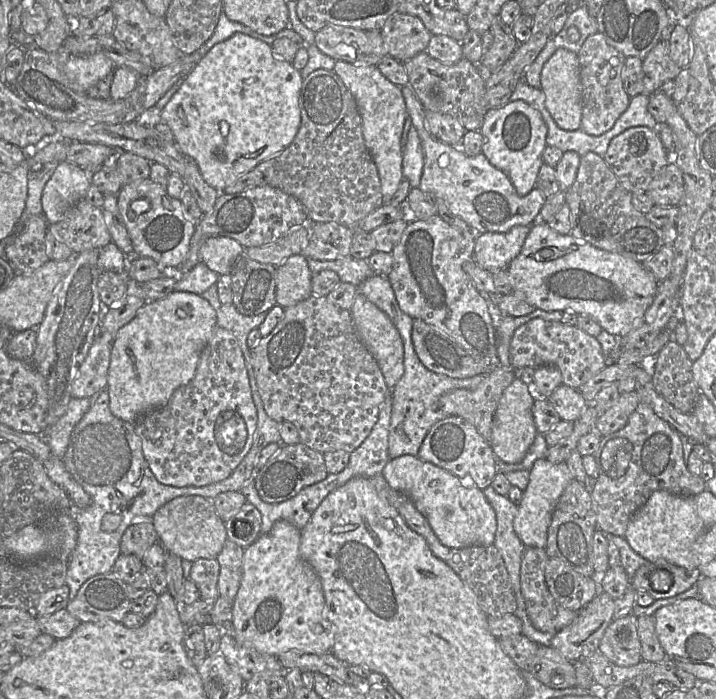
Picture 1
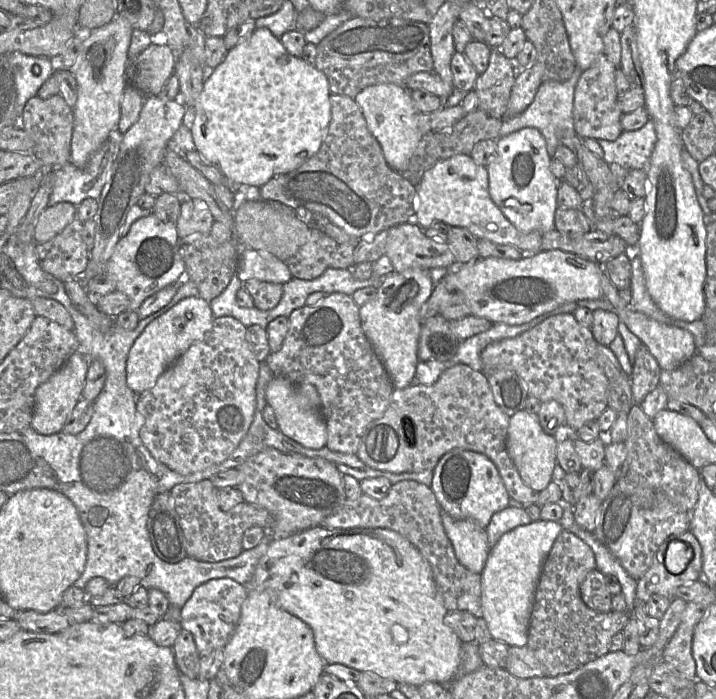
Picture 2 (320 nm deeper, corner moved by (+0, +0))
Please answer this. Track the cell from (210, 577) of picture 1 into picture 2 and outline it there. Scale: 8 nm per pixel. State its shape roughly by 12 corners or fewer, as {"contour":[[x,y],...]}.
{"contour":[[227,577],[193,591],[182,630],[201,657],[225,648],[239,623],[245,585]]}

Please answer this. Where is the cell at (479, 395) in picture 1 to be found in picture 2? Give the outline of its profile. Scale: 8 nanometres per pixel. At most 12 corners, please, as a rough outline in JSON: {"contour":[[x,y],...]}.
{"contour":[[459,363],[394,389],[357,456],[433,471],[455,448],[495,464],[532,505],[507,451],[509,419],[486,375]]}

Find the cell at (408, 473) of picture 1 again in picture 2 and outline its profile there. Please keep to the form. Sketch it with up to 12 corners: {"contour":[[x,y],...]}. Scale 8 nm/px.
{"contour":[[441,519],[458,561],[481,574],[486,529],[471,519]]}

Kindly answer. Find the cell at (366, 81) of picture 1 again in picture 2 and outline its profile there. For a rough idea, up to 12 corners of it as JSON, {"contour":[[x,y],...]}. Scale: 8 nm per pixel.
{"contour":[[406,87],[354,98],[387,164],[407,170],[422,134]]}

